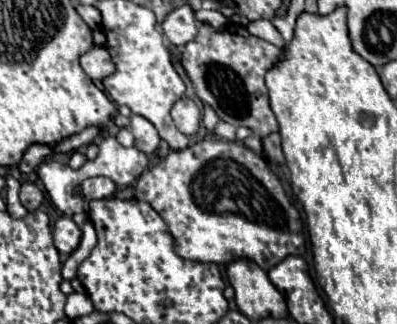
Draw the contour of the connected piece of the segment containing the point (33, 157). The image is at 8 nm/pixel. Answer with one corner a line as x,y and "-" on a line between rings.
31,145
25,151
25,155
23,155
21,163
19,163
19,171
29,173
29,171
37,169
37,165
41,165
51,153
53,153
53,147
49,147
49,145

